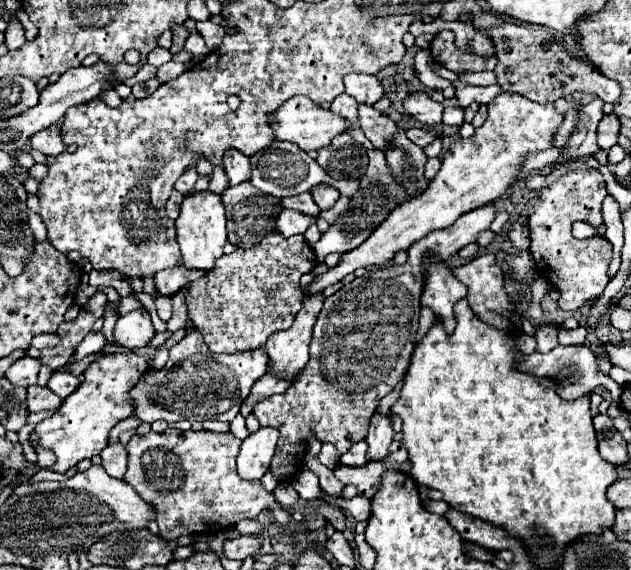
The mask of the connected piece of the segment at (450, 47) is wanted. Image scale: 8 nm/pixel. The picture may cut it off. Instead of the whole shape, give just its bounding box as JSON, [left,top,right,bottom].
[431,30,497,74]

